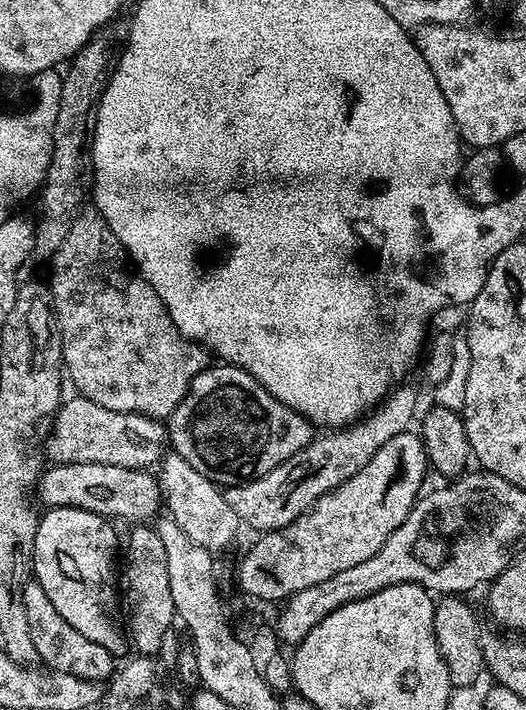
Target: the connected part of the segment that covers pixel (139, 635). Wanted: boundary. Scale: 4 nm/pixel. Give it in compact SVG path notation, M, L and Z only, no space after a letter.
M138 524L135 525L133 528L135 528L128 536L128 550L126 552L126 572L124 574L123 571L123 579L124 576L126 578L126 598L128 600L128 610L130 612L128 618L129 620L126 620L126 632L129 637L129 641L131 642L131 645L133 646L133 649L139 654L139 655L149 655L149 656L156 656L157 653L161 650L164 640L170 630L170 626L173 622L175 623L176 620L176 608L173 606L173 598L171 597L170 593L170 577L169 574L167 574L167 555L166 555L166 549L163 547L163 541L162 538L159 537L158 532L156 531L155 527L152 527L148 524Z

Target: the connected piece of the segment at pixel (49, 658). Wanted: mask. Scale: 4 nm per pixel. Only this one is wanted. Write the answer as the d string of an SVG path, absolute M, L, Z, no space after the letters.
M30 582L24 591L26 598L26 622L30 622L30 638L34 638L34 650L38 650L41 661L49 669L66 674L74 674L78 678L86 678L97 682L108 682L114 673L114 657L98 642L90 642L83 634L78 634L58 610L54 610L54 602L46 598L46 590L35 582Z

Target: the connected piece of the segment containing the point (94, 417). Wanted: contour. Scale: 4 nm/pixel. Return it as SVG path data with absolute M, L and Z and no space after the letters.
M79 394L73 397L73 400L65 399L50 420L52 433L48 436L46 456L52 459L53 465L94 462L148 470L163 460L166 451L163 423L151 416L139 416L137 412L106 410L106 406L98 406L98 402Z

